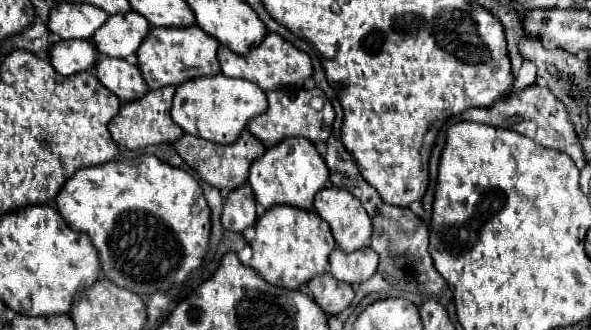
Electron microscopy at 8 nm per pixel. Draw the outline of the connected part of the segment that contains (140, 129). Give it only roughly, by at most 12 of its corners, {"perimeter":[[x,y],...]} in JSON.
{"perimeter":[[174,87],[124,103],[108,123],[126,149],[174,143]]}

